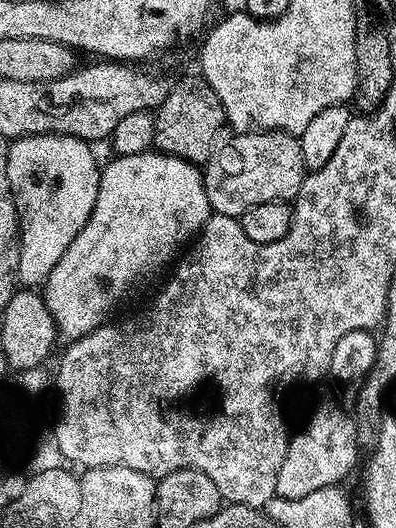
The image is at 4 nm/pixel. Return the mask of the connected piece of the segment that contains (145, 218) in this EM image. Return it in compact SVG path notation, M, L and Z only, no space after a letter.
M152 150L150 152L142 152L141 154L115 156L111 158L108 164L104 163L99 173L97 202L95 203L95 209L89 218L89 222L85 222L85 226L81 226L77 238L73 238L73 242L69 242L69 250L65 250L65 254L61 254L61 262L57 262L57 266L53 266L53 270L47 276L41 288L43 301L49 306L49 314L53 314L53 318L55 319L56 333L58 333L62 339L64 336L64 341L70 342L98 328L100 324L104 323L104 321L110 317L107 315L109 315L110 312L142 282L142 280L149 279L154 272L161 271L162 268L170 262L171 255L179 248L179 239L189 239L188 241L190 241L212 214L211 203L205 194L205 186L203 185L203 173L196 165L188 162L188 160L182 160L176 156L166 156L166 154L161 151Z

